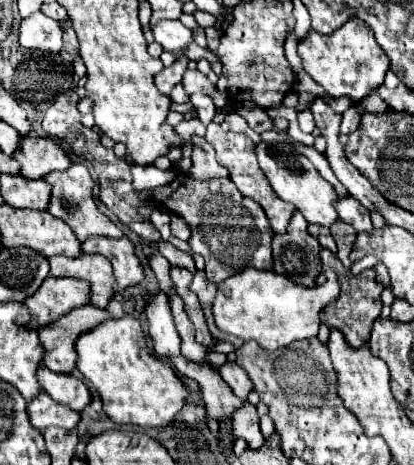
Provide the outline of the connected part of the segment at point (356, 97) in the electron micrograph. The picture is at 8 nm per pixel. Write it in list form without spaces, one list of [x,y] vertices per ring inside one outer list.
[[[357,17],[349,19],[343,27],[339,27],[331,35],[319,35],[317,31],[309,31],[307,39],[299,43],[297,53],[303,61],[303,69],[307,75],[325,89],[331,97],[349,97],[353,103],[359,103],[363,97],[381,87],[385,73],[389,69],[389,59],[377,47],[373,31]]]

